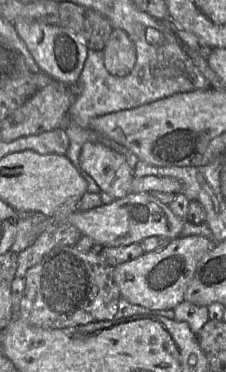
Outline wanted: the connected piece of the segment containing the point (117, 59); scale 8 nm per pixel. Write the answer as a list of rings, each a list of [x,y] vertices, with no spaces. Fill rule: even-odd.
[[[114,28],[103,48],[104,65],[113,75],[125,76],[135,65],[135,46],[127,33]]]

